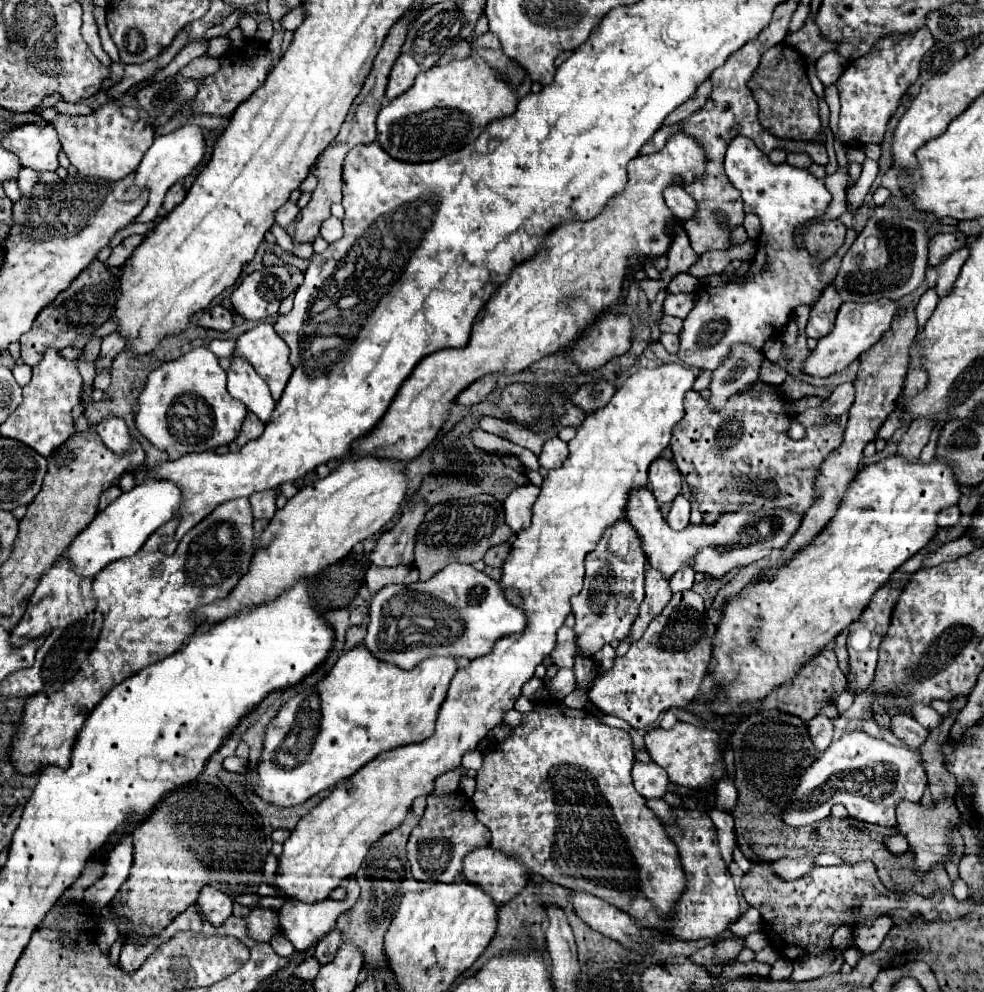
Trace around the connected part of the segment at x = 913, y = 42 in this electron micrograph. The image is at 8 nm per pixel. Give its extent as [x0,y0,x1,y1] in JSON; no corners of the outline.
[837,28,933,147]

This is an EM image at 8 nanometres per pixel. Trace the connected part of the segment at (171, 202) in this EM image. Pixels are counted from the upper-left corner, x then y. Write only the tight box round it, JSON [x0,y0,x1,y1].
[163,182,185,212]

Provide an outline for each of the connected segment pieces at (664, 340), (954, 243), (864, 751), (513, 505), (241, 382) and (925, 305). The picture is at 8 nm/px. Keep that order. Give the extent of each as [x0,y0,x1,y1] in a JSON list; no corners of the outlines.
[[660,333,680,354],[929,232,965,266],[781,732,927,828],[503,484,541,532],[227,352,275,422],[917,286,939,326]]

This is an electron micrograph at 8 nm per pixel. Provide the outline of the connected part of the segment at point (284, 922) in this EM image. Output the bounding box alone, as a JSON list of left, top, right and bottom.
[279,878,359,952]

